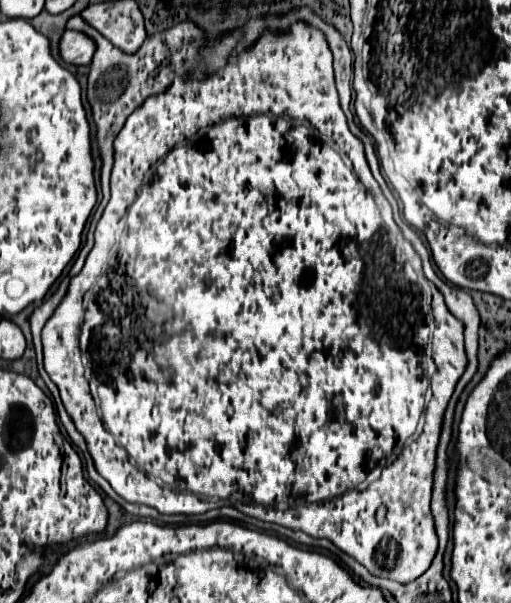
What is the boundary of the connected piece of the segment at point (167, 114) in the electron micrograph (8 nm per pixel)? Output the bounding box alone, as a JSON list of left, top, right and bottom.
[42,24,466,584]

